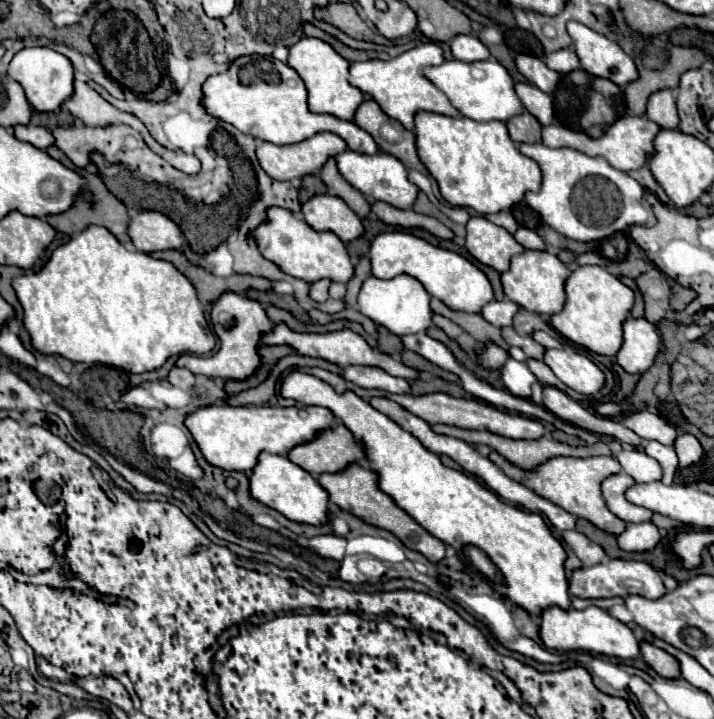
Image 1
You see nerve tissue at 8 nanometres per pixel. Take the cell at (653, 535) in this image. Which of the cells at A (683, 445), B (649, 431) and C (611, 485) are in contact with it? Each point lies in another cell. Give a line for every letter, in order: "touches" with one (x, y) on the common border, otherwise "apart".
A: apart
B: apart
C: touches (638, 522)

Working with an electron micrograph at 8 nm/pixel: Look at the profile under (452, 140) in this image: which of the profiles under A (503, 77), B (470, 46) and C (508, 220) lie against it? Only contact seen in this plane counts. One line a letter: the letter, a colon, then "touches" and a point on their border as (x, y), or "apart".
A: touches (481, 120)
B: apart
C: touches (500, 211)

